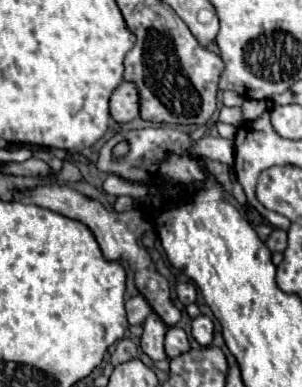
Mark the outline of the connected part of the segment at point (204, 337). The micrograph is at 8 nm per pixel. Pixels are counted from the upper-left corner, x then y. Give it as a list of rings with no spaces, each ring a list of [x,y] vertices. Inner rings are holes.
[[[197,316],[191,324],[191,334],[201,346],[209,346],[213,340],[213,322],[207,316]]]

